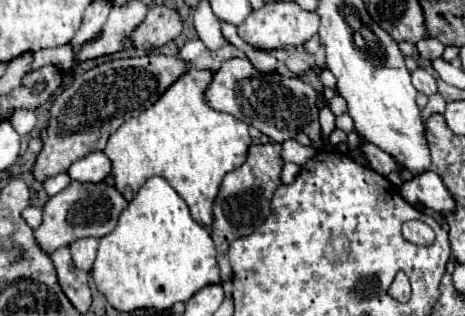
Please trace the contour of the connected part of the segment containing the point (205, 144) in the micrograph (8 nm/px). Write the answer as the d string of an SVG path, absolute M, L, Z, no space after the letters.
M189 67L187 73L177 83L173 83L151 109L143 111L137 119L127 119L115 133L111 133L103 153L111 161L111 175L115 177L115 187L127 201L137 195L137 191L149 177L159 175L187 201L195 221L203 225L213 225L211 207L217 197L219 185L229 171L233 171L243 163L243 159L247 159L247 147L253 141L243 121L227 113L217 113L205 103L205 89L207 83L211 83L211 75L213 71L199 71L195 67Z

